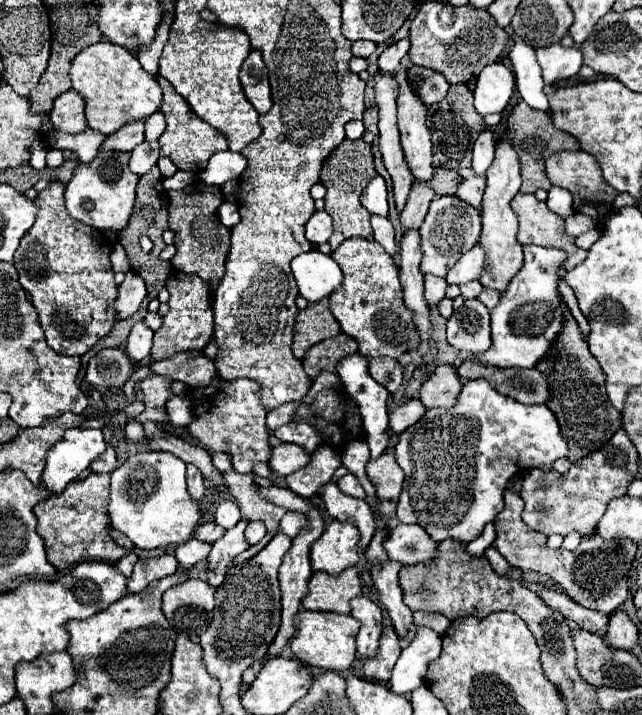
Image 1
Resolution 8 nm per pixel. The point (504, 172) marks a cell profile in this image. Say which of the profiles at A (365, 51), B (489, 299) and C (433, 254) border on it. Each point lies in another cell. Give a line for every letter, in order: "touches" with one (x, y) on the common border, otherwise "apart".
A: apart
B: touches (493, 289)
C: touches (481, 226)

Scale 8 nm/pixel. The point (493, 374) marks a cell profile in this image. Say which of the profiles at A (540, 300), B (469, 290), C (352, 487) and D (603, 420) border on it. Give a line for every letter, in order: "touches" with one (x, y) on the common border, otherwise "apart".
A: touches (498, 366)
B: apart
C: apart
D: touches (547, 383)

